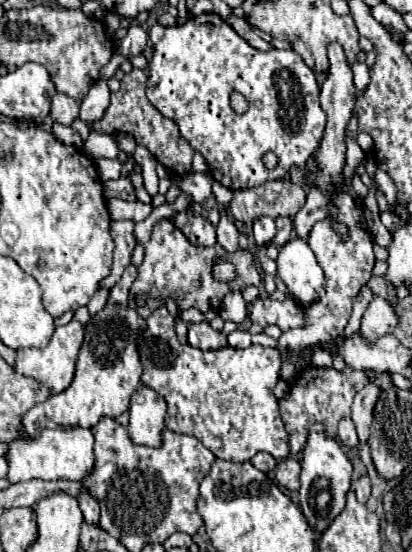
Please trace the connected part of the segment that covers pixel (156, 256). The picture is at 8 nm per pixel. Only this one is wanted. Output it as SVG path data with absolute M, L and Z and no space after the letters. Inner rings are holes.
M164 218L154 226L152 238L144 246L144 262L138 268L138 276L136 276L136 280L134 280L132 288L130 288L130 294L134 298L146 294L148 296L146 306L150 310L160 308L164 304L164 298L172 298L180 310L196 308L196 310L200 310L204 314L208 310L218 312L220 302L222 302L222 298L224 298L224 294L228 290L244 290L250 284L254 284L254 286L262 284L260 272L258 272L258 268L254 264L254 256L250 252L238 250L236 254L230 254L218 244L210 246L210 248L194 246L170 222L170 218ZM216 260L226 260L226 262L236 266L236 286L222 286L222 282L218 282L214 278L212 268L214 268Z

